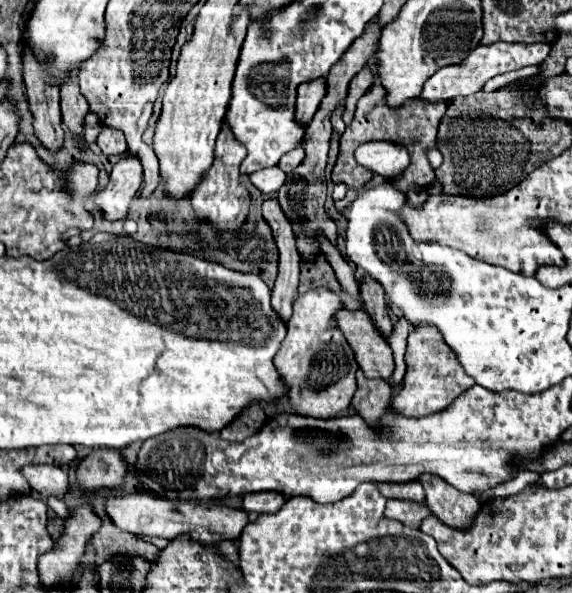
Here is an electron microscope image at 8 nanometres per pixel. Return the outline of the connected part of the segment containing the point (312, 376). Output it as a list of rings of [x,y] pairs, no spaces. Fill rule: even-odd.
[[[326,287],[298,295],[294,301],[294,321],[288,321],[288,335],[274,357],[284,383],[290,387],[288,401],[300,415],[330,419],[346,413],[356,391],[358,363],[346,337],[340,333],[334,315],[344,307],[342,299]]]

